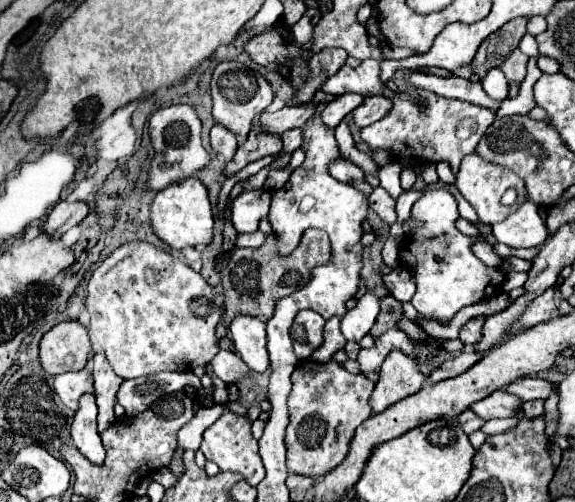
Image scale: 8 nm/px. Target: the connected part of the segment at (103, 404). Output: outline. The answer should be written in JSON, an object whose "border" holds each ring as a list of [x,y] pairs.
{"border":[[[96,351],[92,357],[92,373],[94,373],[94,389],[96,389],[96,403],[98,403],[98,431],[102,433],[114,421],[114,405],[116,405],[116,391],[122,379],[112,371],[104,351]]]}

